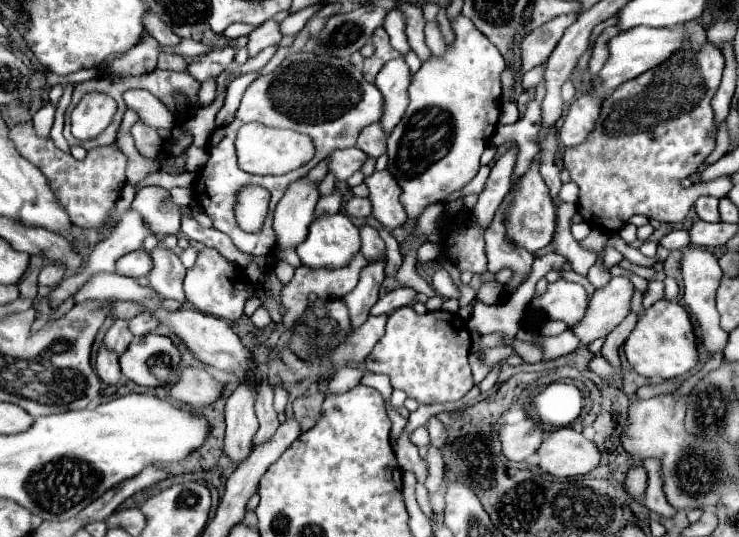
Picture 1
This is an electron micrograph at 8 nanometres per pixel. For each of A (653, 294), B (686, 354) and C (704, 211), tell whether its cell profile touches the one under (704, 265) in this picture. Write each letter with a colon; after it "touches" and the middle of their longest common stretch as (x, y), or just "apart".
A: apart
B: touches (692, 318)
C: apart

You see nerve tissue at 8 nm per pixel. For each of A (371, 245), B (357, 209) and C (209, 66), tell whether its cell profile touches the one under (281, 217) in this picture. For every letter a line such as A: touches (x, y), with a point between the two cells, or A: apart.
A: apart
B: apart
C: apart

